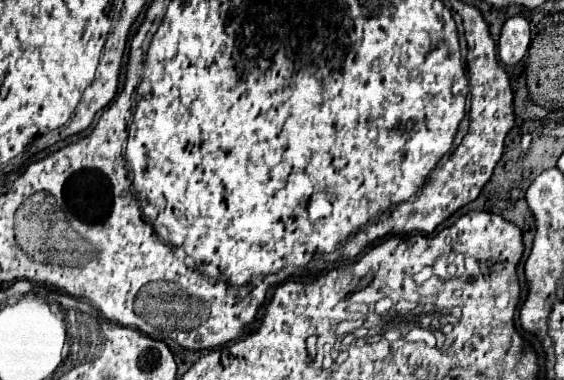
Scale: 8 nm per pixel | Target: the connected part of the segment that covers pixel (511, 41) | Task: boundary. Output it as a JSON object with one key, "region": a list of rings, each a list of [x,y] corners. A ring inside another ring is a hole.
{"region":[[[513,16],[505,22],[499,38],[499,60],[507,66],[517,64],[531,42],[531,30],[529,22],[523,16]]]}

